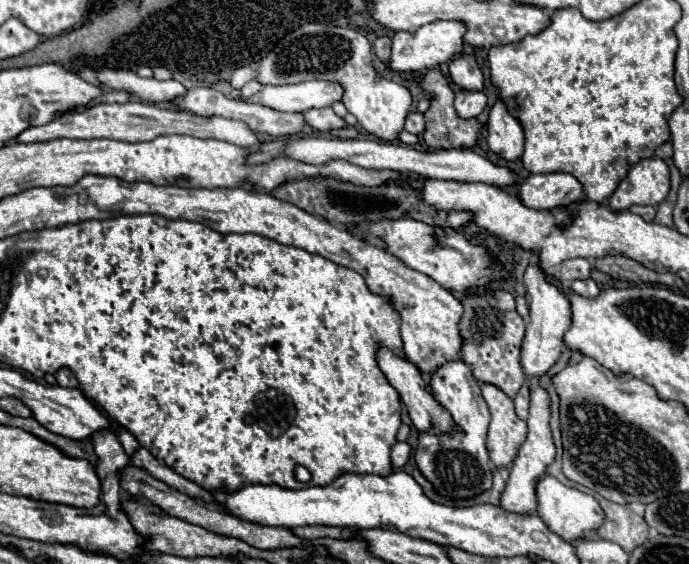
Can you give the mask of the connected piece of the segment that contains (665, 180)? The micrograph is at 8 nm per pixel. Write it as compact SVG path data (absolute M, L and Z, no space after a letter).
M661 158L637 162L627 178L609 198L609 208L615 212L629 210L633 204L657 206L669 192L669 168Z

